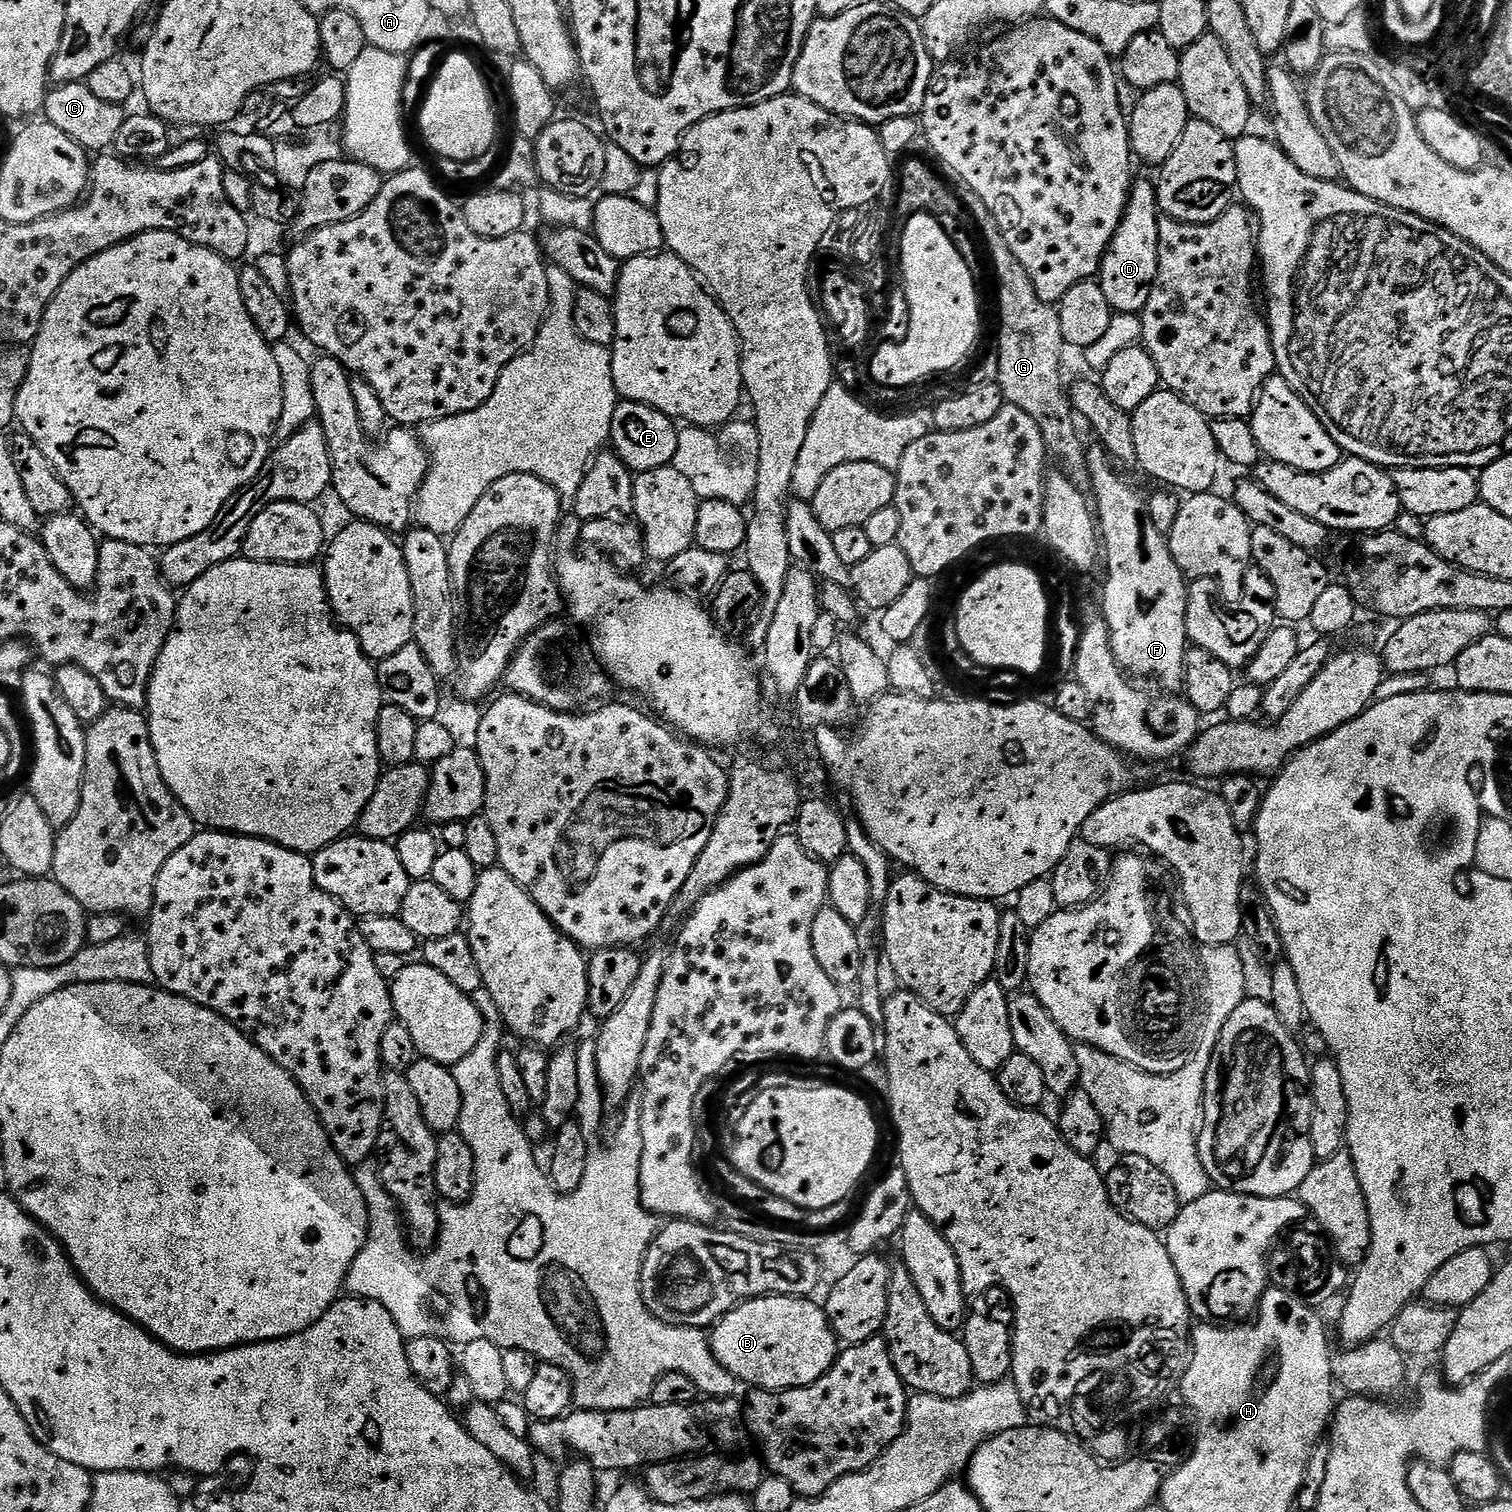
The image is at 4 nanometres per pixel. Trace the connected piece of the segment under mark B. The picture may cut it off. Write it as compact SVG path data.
M757 1296L751 1300L745 1300L742 1304L737 1304L732 1311L727 1312L720 1320L717 1320L710 1332L712 1341L712 1353L722 1362L724 1369L728 1371L729 1377L741 1380L744 1384L752 1384L753 1389L766 1388L770 1392L785 1392L788 1388L809 1388L818 1378L822 1378L831 1370L832 1364L836 1361L838 1355L838 1341L836 1335L832 1332L832 1327L828 1321L823 1307L819 1303L815 1304L815 1299L802 1296Z

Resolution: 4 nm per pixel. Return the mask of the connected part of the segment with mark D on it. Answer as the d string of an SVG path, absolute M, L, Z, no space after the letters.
M1137 179L1132 185L1132 191L1128 193L1128 205L1122 214L1122 222L1110 242L1108 253L1104 255L1098 277L1102 294L1106 294L1106 302L1110 302L1113 313L1139 314L1144 311L1146 302L1150 298L1150 290L1154 286L1154 278L1158 274L1158 222L1160 218L1155 183L1151 179L1149 181Z

